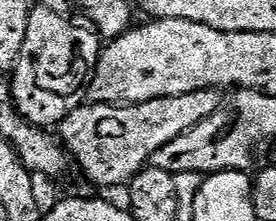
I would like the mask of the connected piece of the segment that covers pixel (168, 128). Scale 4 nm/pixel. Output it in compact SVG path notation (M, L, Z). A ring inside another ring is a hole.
M219 90L195 91L178 97L162 97L154 101L142 101L141 103L94 103L85 102L74 108L73 111L58 125L59 142L65 152L70 156L71 162L80 166L80 171L92 183L100 187L120 187L131 183L140 170L151 160L154 153L174 137L186 133L186 129L194 129L198 121L210 117L214 109L220 104L222 98Z

